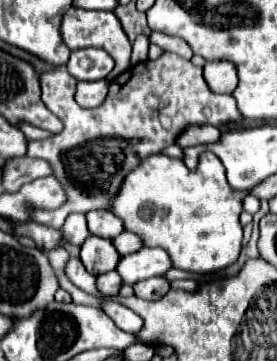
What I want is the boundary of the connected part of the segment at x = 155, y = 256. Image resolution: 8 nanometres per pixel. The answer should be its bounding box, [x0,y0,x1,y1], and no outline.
[118,248,170,284]

